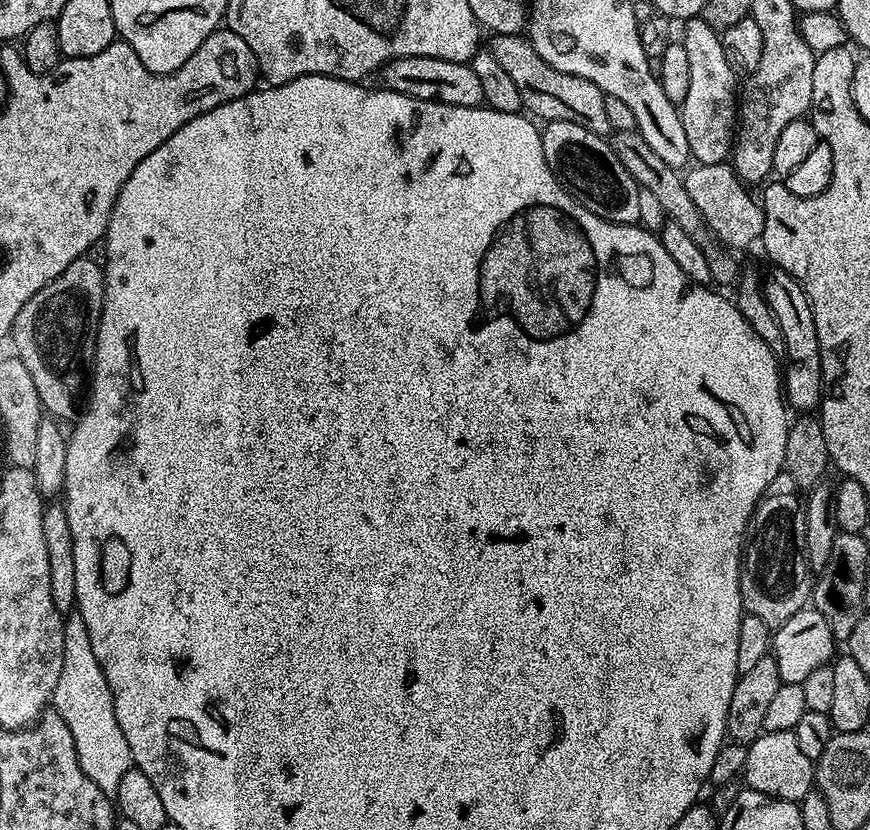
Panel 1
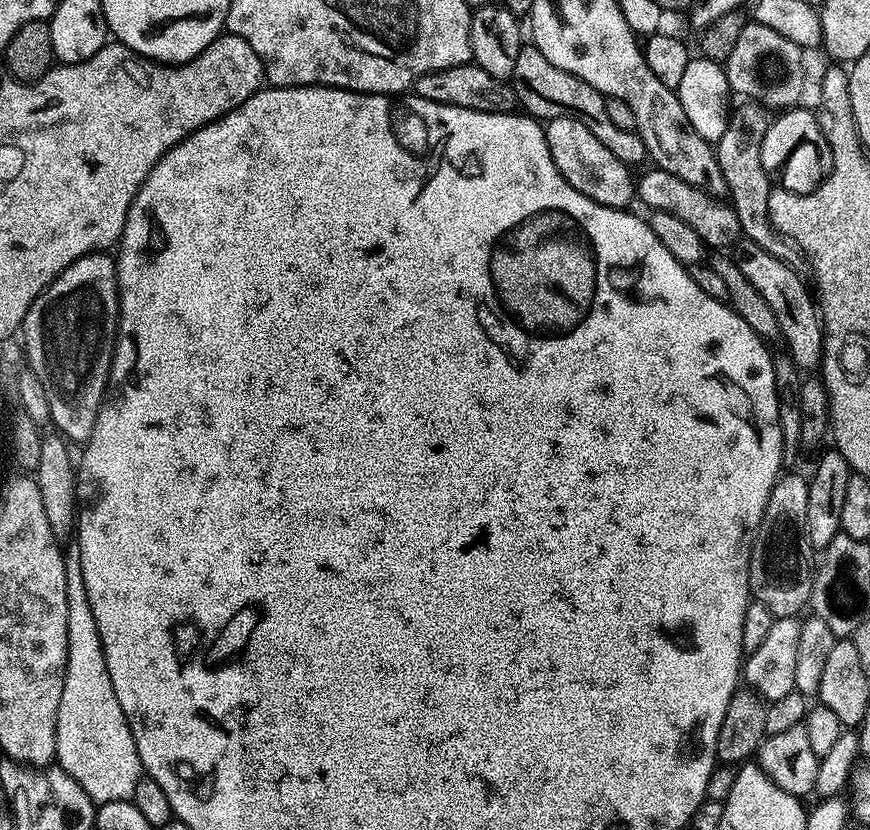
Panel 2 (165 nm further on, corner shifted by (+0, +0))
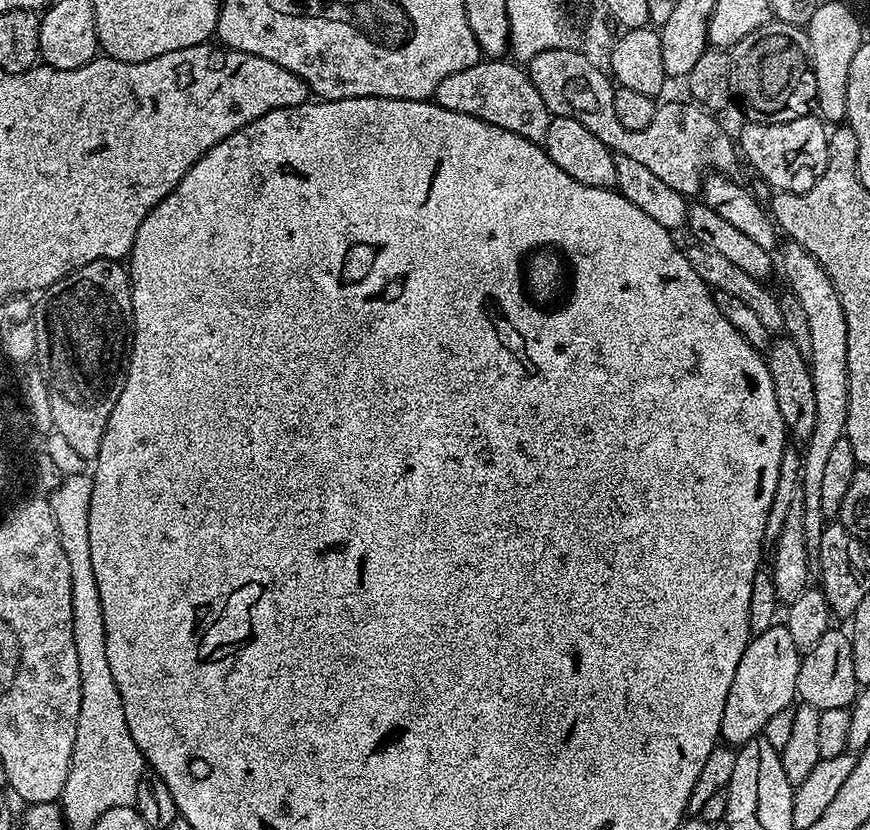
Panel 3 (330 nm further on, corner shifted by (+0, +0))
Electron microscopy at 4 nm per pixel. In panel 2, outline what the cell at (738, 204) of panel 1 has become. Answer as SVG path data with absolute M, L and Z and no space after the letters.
M653 167L651 171L638 180L638 200L641 200L648 210L676 215L712 250L727 249L741 235L736 212L731 206L723 208L720 205L723 203L706 195L702 189L690 186L690 182L682 182L682 178L674 178L674 174L663 172L661 168Z

